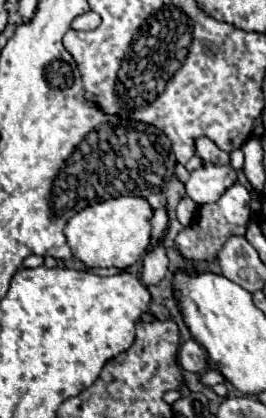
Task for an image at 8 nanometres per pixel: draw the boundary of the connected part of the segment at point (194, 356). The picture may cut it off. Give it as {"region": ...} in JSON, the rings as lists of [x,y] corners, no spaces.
{"region":[[[187,340],[187,342],[181,344],[181,348],[179,348],[179,362],[189,372],[201,374],[201,372],[207,370],[205,350],[195,340]]]}

